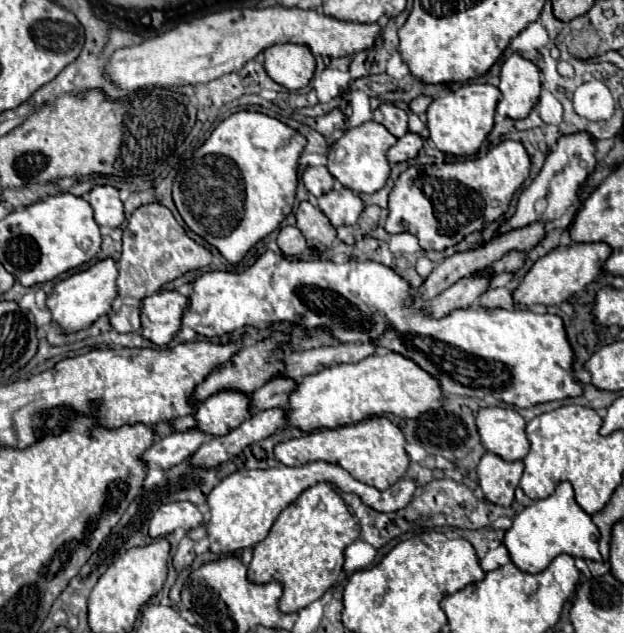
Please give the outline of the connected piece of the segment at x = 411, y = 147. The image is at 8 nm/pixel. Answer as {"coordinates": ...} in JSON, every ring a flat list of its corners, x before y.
{"coordinates":[[407,133,407,135,403,135,403,137,389,149,387,159,389,159,391,165,393,165,393,163,407,161,407,159,413,159,413,157,417,157,417,153,421,151,421,147,423,147,421,137,415,135,415,133]]}

